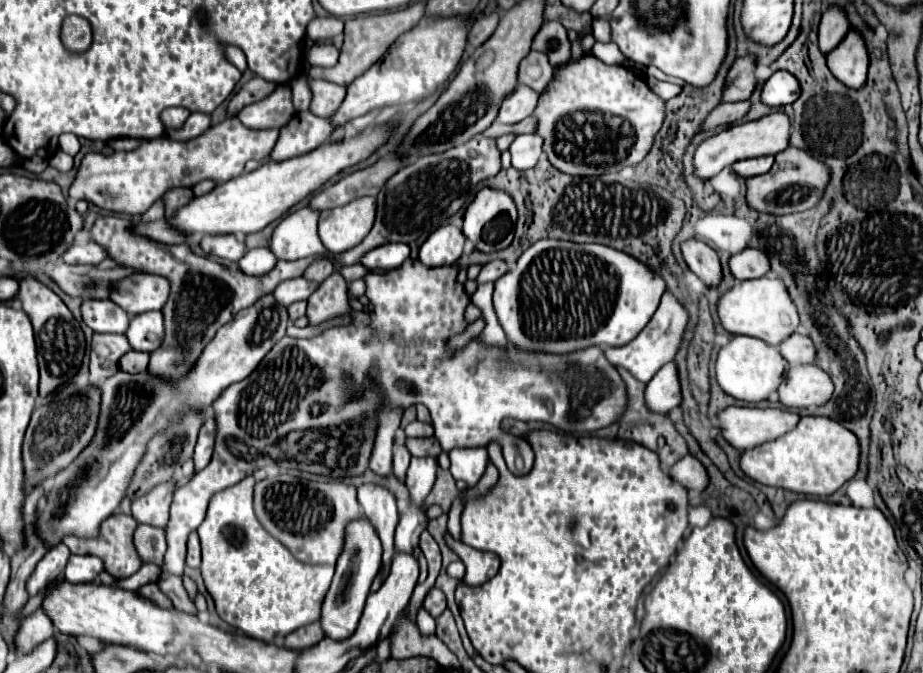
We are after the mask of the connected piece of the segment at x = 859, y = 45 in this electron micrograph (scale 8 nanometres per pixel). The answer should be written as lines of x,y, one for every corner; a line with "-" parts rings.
856,28
844,36
836,50
826,54
828,68
848,88
860,88
866,82
868,50
862,34

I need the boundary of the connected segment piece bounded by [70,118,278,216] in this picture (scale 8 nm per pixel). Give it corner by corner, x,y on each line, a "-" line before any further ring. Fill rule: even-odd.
230,118
210,126
206,132
186,142
158,138
148,142
142,140
136,150
114,152
114,156
102,156
98,152
96,162
86,158
80,164
76,180
70,186
70,198
92,202
110,212
138,216
144,214
172,186
192,188
202,180
214,180
222,184
240,176
248,160
262,162
268,158
276,138
278,130
246,130
238,118

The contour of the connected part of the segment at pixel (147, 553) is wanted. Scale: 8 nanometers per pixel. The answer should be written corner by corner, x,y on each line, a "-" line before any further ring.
140,524
134,532
134,544
144,562
152,562
162,566
164,552
166,552
166,538
162,528

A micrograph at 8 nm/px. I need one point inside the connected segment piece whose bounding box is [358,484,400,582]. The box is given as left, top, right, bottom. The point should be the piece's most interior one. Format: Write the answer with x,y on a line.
378,504

